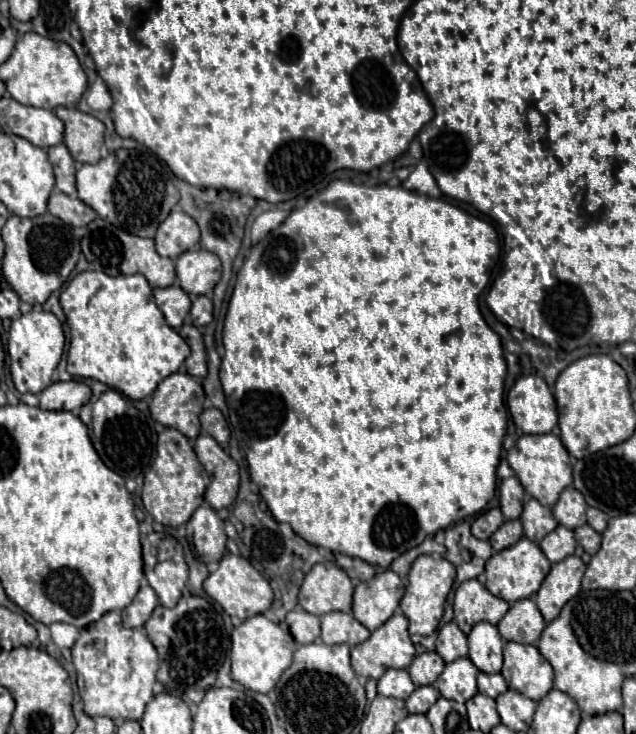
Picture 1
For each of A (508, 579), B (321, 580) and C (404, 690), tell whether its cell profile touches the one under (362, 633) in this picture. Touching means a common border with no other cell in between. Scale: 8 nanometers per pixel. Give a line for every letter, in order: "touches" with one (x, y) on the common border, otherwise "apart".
A: apart
B: touches (335, 610)
C: apart

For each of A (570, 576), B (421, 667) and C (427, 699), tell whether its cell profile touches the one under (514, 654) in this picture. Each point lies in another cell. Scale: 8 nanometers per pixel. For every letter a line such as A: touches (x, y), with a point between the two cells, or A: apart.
A: apart
B: apart
C: apart

